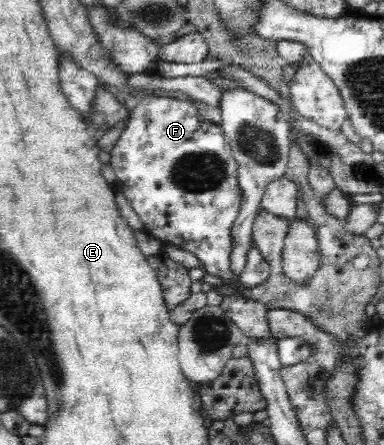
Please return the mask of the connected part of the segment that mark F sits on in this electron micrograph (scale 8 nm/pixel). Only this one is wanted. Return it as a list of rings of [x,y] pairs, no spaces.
[[[143,94],[130,111],[123,132],[110,152],[110,166],[117,175],[115,188],[123,193],[127,202],[144,224],[144,231],[163,245],[187,250],[201,261],[204,271],[219,276],[226,284],[239,288],[231,271],[230,255],[233,252],[233,224],[241,212],[243,196],[238,182],[237,161],[225,143],[219,125],[199,118],[195,103],[173,97]]]

